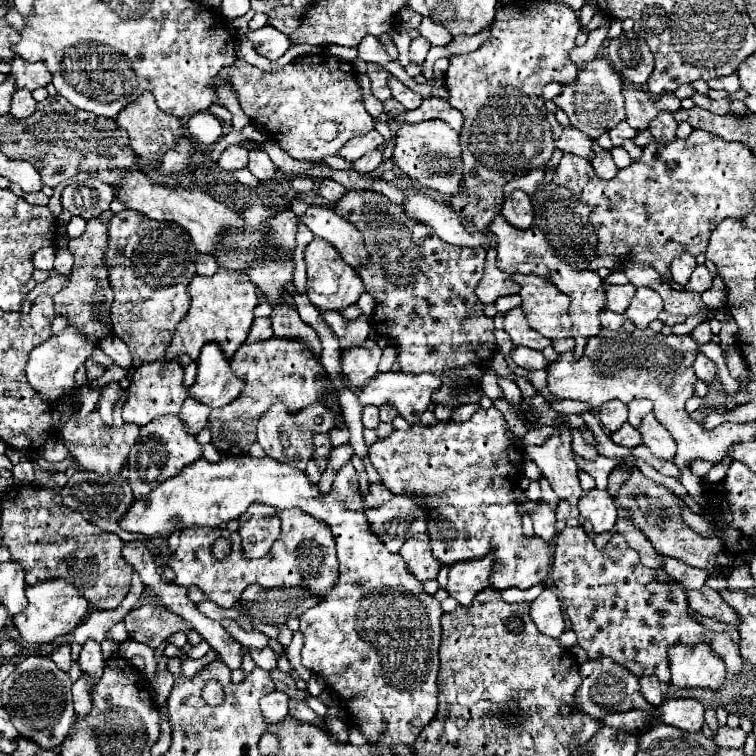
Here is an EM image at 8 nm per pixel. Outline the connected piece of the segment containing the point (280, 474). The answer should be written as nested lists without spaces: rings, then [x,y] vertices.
[[[222,455],[218,463],[208,463],[206,459],[198,459],[182,475],[164,481],[152,493],[132,503],[128,513],[122,517],[120,527],[130,533],[142,535],[162,535],[168,537],[174,531],[180,531],[190,525],[208,525],[218,527],[220,523],[228,523],[246,513],[252,503],[266,503],[282,509],[300,509],[314,519],[324,521],[336,541],[338,549],[338,581],[334,591],[330,591],[318,607],[312,607],[304,615],[300,615],[300,631],[304,635],[302,647],[302,665],[322,675],[330,689],[338,693],[348,711],[354,715],[352,721],[360,729],[360,733],[370,741],[386,747],[396,747],[400,743],[414,745],[420,731],[436,717],[438,711],[438,647],[440,647],[440,603],[428,595],[408,571],[406,563],[398,553],[390,553],[386,545],[370,533],[366,527],[366,517],[362,515],[362,497],[358,491],[358,473],[352,463],[346,463],[334,479],[332,491],[328,495],[320,495],[316,485],[308,483],[306,473],[294,471],[294,467],[286,467],[284,463],[274,463],[272,459],[254,459],[250,455],[228,457]]]

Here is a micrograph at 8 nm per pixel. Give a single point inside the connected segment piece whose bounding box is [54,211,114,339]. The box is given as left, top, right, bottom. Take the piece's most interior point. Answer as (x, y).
(86, 301)

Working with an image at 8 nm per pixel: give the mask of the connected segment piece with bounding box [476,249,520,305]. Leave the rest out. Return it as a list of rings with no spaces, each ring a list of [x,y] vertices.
[[[490,249],[488,257],[486,257],[484,277],[482,277],[480,285],[476,287],[476,295],[478,295],[480,303],[490,305],[490,303],[496,303],[496,299],[500,299],[504,295],[518,295],[518,291],[520,291],[518,283],[514,283],[508,273],[502,273],[496,267],[496,251]]]

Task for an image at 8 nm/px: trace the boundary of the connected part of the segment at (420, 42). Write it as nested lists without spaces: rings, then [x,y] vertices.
[[[416,37],[410,45],[410,61],[416,65],[422,65],[428,55],[428,49],[430,49],[430,43],[424,37]]]

